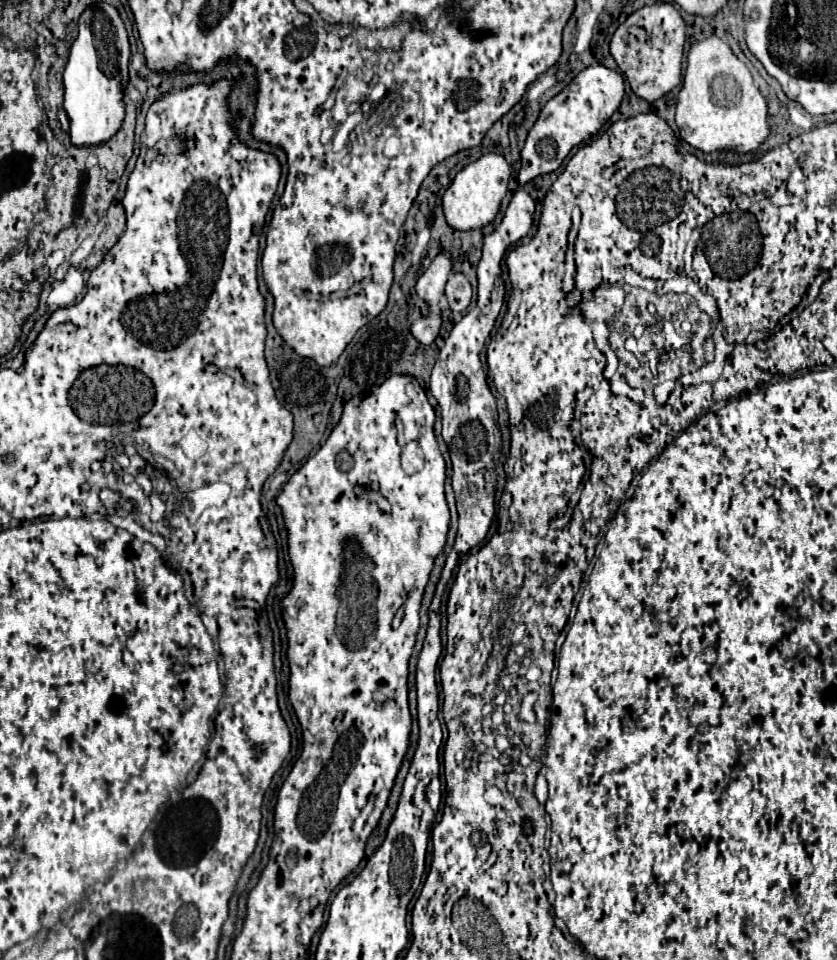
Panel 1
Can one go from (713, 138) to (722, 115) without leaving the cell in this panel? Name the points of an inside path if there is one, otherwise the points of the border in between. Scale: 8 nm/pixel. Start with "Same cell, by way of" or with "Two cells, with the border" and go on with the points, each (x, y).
Same cell, by way of (718, 126)

